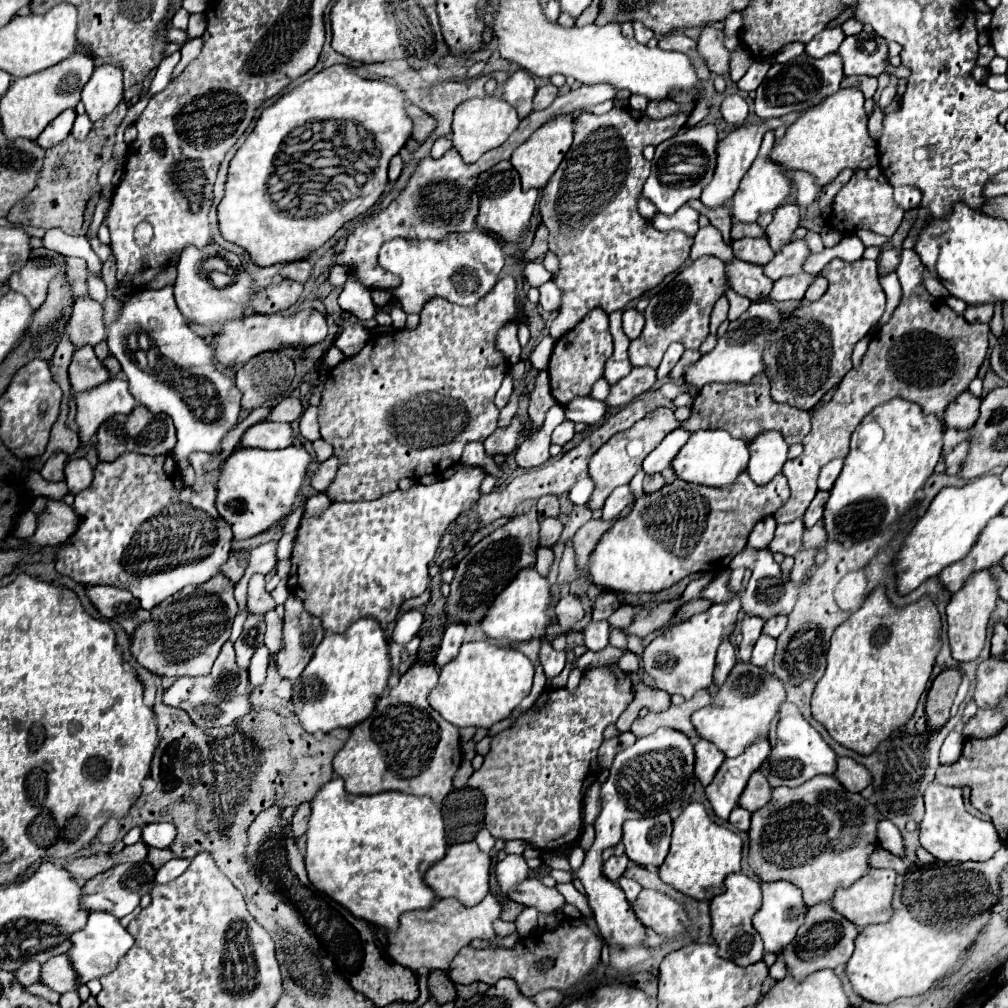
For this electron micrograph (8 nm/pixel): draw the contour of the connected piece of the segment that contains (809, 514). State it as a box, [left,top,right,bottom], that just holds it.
[804,492,828,528]

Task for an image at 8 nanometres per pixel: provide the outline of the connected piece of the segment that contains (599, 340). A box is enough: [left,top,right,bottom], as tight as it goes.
[548,308,612,404]

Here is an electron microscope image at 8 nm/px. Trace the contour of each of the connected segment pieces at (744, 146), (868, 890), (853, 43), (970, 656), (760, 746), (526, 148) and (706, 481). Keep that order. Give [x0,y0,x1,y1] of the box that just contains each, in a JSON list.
[[700,110,805,208],[832,870,896,926],[838,28,888,77],[946,570,1000,662],[706,740,768,820],[510,116,574,190],[672,430,750,488]]

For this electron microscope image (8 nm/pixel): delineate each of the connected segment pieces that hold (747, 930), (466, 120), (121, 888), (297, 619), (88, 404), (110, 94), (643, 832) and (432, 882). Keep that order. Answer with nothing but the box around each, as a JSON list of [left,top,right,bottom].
[[710,872,764,966],[452,96,518,162],[82,862,156,918],[276,596,324,682],[76,378,138,444],[82,64,122,122],[622,814,672,868],[424,842,492,906]]

